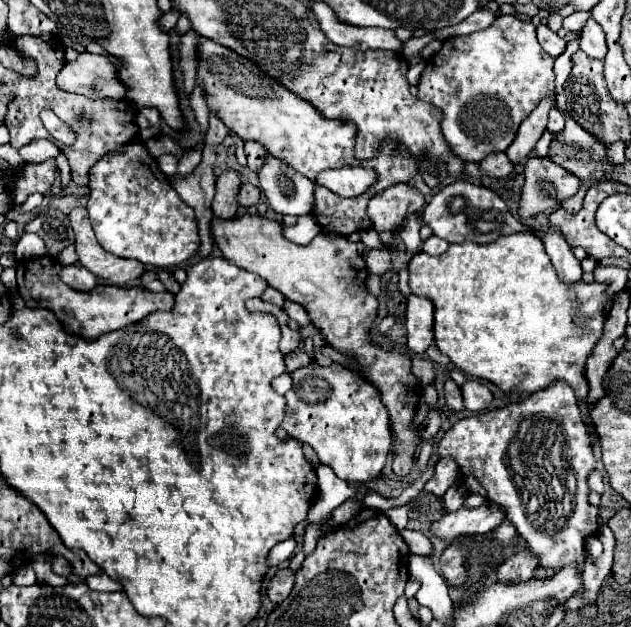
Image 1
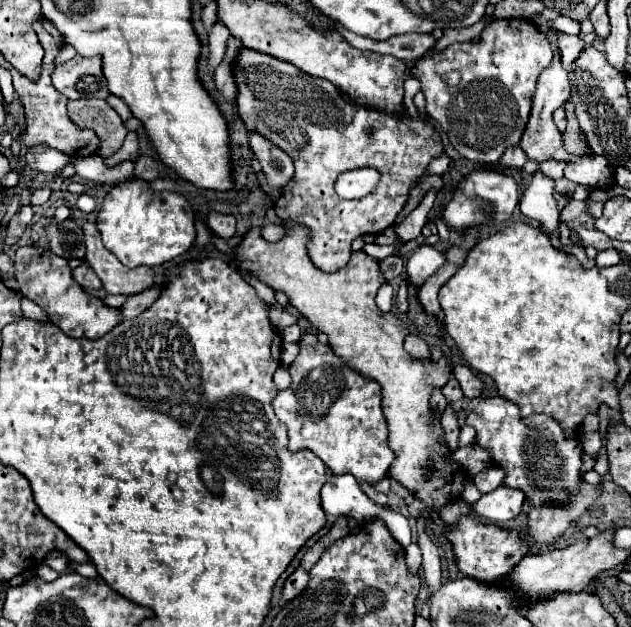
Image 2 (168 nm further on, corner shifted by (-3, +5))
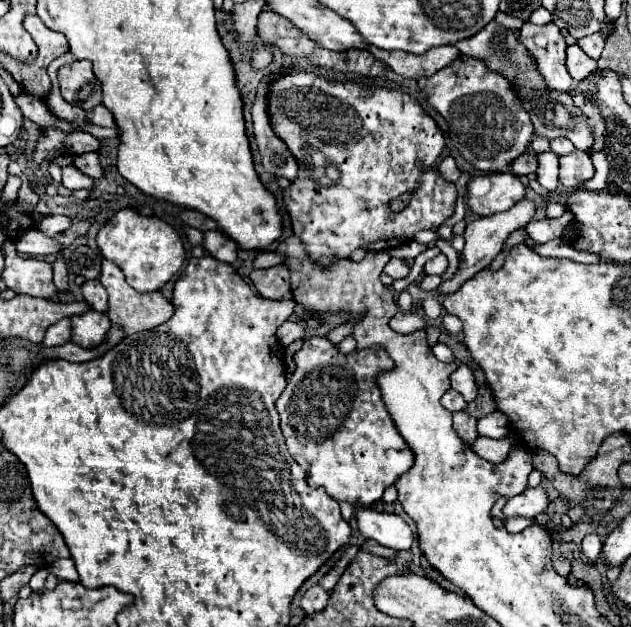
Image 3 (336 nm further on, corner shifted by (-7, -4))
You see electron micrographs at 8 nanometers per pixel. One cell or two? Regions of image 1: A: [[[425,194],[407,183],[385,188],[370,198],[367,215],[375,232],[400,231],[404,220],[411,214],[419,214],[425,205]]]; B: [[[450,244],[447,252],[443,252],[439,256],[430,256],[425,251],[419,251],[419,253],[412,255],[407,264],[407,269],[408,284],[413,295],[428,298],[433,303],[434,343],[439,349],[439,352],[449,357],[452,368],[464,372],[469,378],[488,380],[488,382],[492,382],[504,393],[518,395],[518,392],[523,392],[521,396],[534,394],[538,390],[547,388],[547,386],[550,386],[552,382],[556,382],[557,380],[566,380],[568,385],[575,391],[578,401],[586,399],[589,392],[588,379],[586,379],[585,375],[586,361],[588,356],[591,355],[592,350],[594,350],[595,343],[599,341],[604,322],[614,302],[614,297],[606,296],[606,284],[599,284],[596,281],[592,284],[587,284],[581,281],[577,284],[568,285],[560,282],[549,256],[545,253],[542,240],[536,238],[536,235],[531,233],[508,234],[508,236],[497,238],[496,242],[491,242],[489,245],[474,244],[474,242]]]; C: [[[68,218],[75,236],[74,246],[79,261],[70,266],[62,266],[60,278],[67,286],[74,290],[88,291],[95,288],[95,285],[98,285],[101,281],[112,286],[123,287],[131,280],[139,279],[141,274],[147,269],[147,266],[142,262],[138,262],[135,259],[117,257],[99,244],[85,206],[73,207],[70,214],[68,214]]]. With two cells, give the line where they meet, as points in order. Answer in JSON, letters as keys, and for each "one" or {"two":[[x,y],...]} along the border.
{"A":"one","B":"one","C":{"two":[[78,262],[89,270],[100,280]]}}

